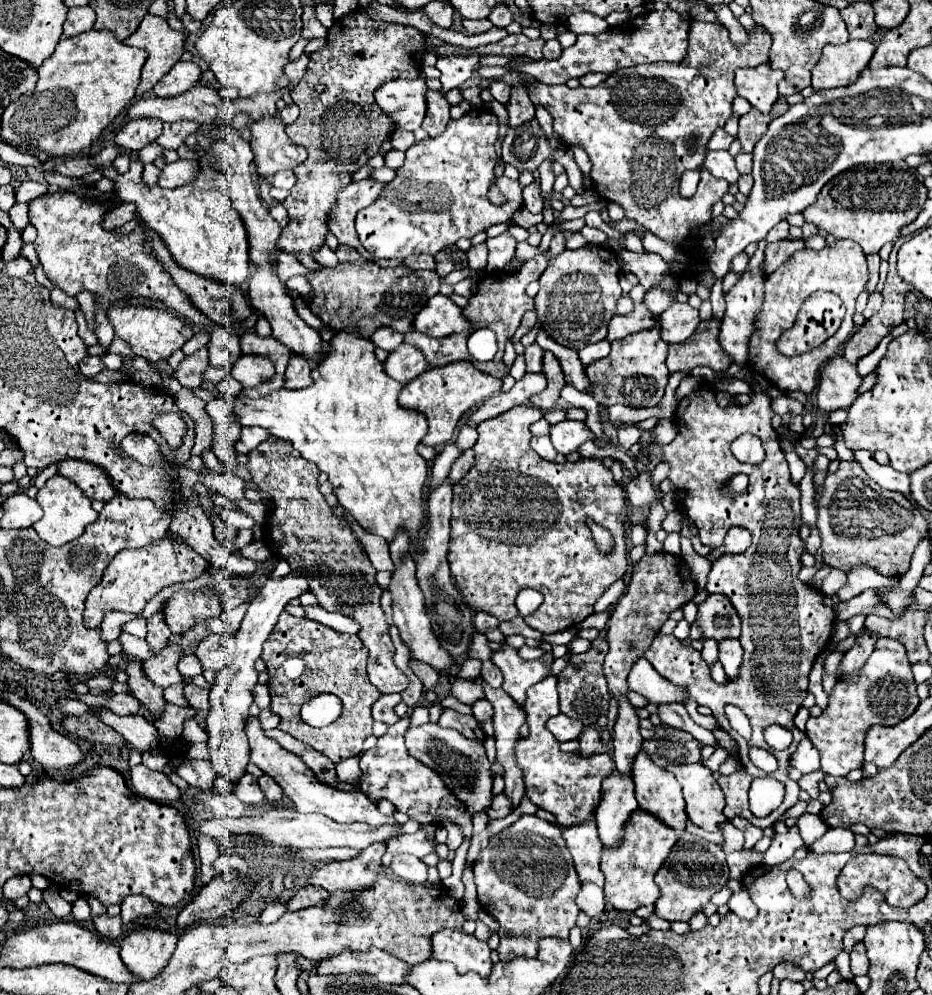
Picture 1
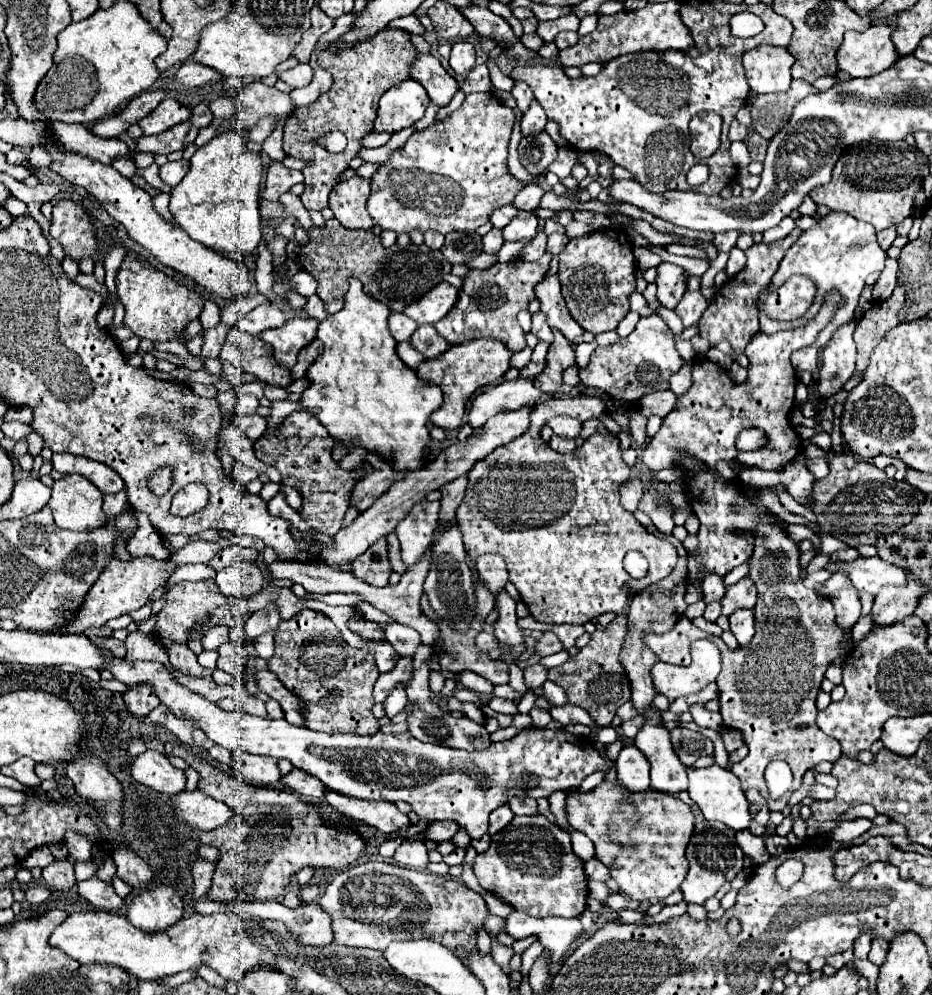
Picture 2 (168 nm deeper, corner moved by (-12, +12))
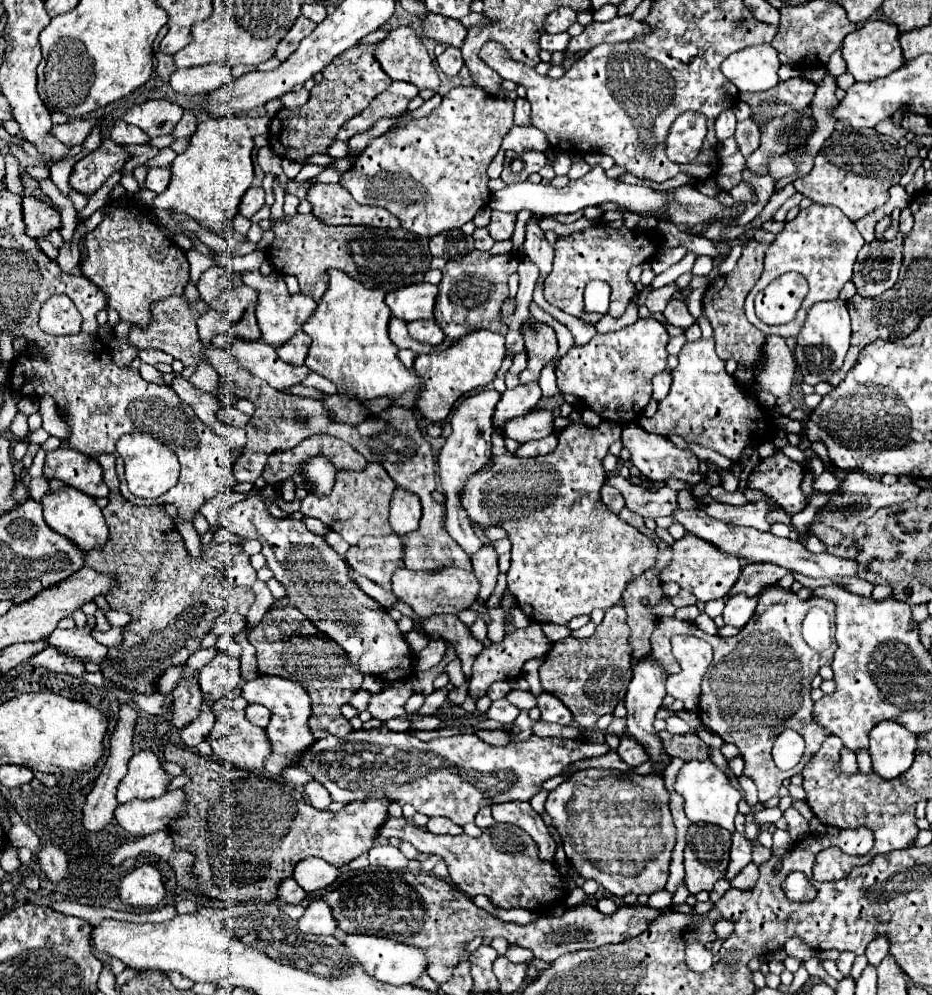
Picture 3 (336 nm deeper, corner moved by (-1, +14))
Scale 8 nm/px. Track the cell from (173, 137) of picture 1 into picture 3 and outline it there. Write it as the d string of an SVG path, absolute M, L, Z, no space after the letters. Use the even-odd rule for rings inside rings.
M103 139L101 147L87 157L83 157L75 167L71 175L71 187L79 193L93 195L115 171L123 169L123 165L133 155L119 143L111 139Z

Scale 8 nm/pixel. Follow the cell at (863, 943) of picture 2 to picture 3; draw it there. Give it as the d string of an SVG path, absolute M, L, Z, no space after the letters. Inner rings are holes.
M843 951L843 953L839 955L839 959L837 959L837 967L839 967L839 971L841 971L845 977L849 977L849 971L851 971L853 961L855 961L855 955L853 955L851 951Z

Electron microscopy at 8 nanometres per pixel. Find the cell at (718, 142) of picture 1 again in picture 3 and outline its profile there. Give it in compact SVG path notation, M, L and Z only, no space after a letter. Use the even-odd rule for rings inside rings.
M727 109L727 111L723 111L721 115L719 115L719 119L715 121L715 131L717 131L717 141L725 141L727 137L733 137L733 133L735 133L735 115L733 115L733 111L731 109Z

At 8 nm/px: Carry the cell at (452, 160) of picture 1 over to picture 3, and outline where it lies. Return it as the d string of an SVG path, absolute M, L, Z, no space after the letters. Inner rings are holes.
M475 85L453 87L429 117L411 119L407 125L391 129L385 135L373 139L363 149L357 163L343 173L341 185L353 195L357 203L387 209L401 221L401 227L417 235L433 237L447 229L459 229L471 221L479 209L489 205L491 189L487 185L487 167L497 155L503 135L511 127L513 101L499 101Z

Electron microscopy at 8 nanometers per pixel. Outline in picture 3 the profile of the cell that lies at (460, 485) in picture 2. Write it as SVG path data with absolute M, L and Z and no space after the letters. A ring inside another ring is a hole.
M431 615L419 617L417 625L423 629L427 639L441 639L445 645L453 645L457 657L463 663L465 677L471 677L473 659L483 651L483 643L473 639L469 627L465 627L457 615Z

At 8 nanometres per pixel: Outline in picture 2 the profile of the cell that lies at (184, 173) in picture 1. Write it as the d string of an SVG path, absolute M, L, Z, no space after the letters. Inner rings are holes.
M176 161L176 163L166 163L166 165L162 165L160 167L160 177L162 177L162 181L166 183L166 185L170 185L170 187L174 187L174 185L178 185L182 179L184 179L184 175L188 173L188 169L190 169L190 161Z

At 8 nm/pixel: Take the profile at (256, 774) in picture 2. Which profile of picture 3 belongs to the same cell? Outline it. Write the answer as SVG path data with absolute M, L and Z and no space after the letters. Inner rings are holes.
M230 706L225 707L217 716L215 729L207 739L213 747L213 753L218 760L231 763L237 769L245 771L265 771L265 759L271 753L271 745L267 743L261 727L249 723L245 711L235 711Z

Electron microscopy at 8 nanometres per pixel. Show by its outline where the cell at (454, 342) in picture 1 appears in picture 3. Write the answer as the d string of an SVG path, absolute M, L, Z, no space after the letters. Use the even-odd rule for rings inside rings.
M471 251L459 261L447 261L435 301L435 323L441 327L441 331L451 339L461 339L479 329L507 335L509 327L501 321L501 307L509 295L507 279L517 271L517 261L519 257L515 253L493 257L483 251Z

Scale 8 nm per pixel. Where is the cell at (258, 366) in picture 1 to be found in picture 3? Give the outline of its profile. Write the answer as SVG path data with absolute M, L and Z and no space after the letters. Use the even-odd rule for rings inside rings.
M253 269L253 271L245 271L243 273L243 283L257 289L259 291L259 297L261 297L261 305L257 305L257 325L261 329L261 341L269 343L271 347L281 347L283 343L287 343L297 331L301 331L303 323L315 313L315 307L317 303L313 303L311 297L305 297L301 293L297 295L289 295L285 283L283 283L283 275L273 271L273 275L269 277L263 277L259 273L259 269Z

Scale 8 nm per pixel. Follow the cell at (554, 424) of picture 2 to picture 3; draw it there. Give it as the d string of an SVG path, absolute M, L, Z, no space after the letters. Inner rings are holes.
M533 409L527 415L509 421L509 425L503 429L503 435L519 443L525 443L529 439L543 439L553 435L553 421L555 415L549 409Z

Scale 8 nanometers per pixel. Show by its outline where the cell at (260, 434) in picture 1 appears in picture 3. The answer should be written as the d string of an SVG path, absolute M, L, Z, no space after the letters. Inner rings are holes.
M223 407L223 409L219 409L217 411L217 417L219 417L219 421L223 421L225 425L233 425L233 427L245 427L247 425L247 421L249 421L249 417L245 415L245 413L241 413L239 409L235 409L235 407Z

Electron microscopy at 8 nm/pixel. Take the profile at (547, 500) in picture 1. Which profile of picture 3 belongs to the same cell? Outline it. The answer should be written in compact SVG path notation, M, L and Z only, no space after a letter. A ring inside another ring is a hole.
M603 421L597 427L577 423L577 438L559 439L553 453L543 457L517 457L505 449L503 437L491 437L491 465L473 473L459 497L461 507L467 511L471 527L487 529L501 527L511 541L511 567L507 571L507 587L517 599L517 605L531 621L567 625L577 615L589 615L593 609L609 609L623 597L627 585L651 569L657 561L659 547L653 539L625 523L619 515L605 509L601 501L601 487L607 481L603 459L611 443L621 439L621 425Z

